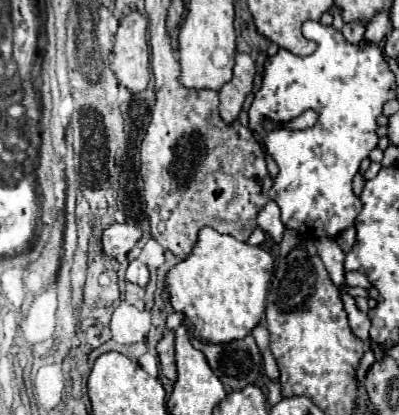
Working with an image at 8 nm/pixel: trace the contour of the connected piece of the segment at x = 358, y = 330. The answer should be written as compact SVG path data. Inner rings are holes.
M341 289L341 301L343 301L343 307L349 315L349 325L355 333L355 337L363 339L363 341L369 341L369 327L371 327L371 321L367 317L367 313L359 311L357 305L355 305L355 299L353 295L349 295L345 289Z

